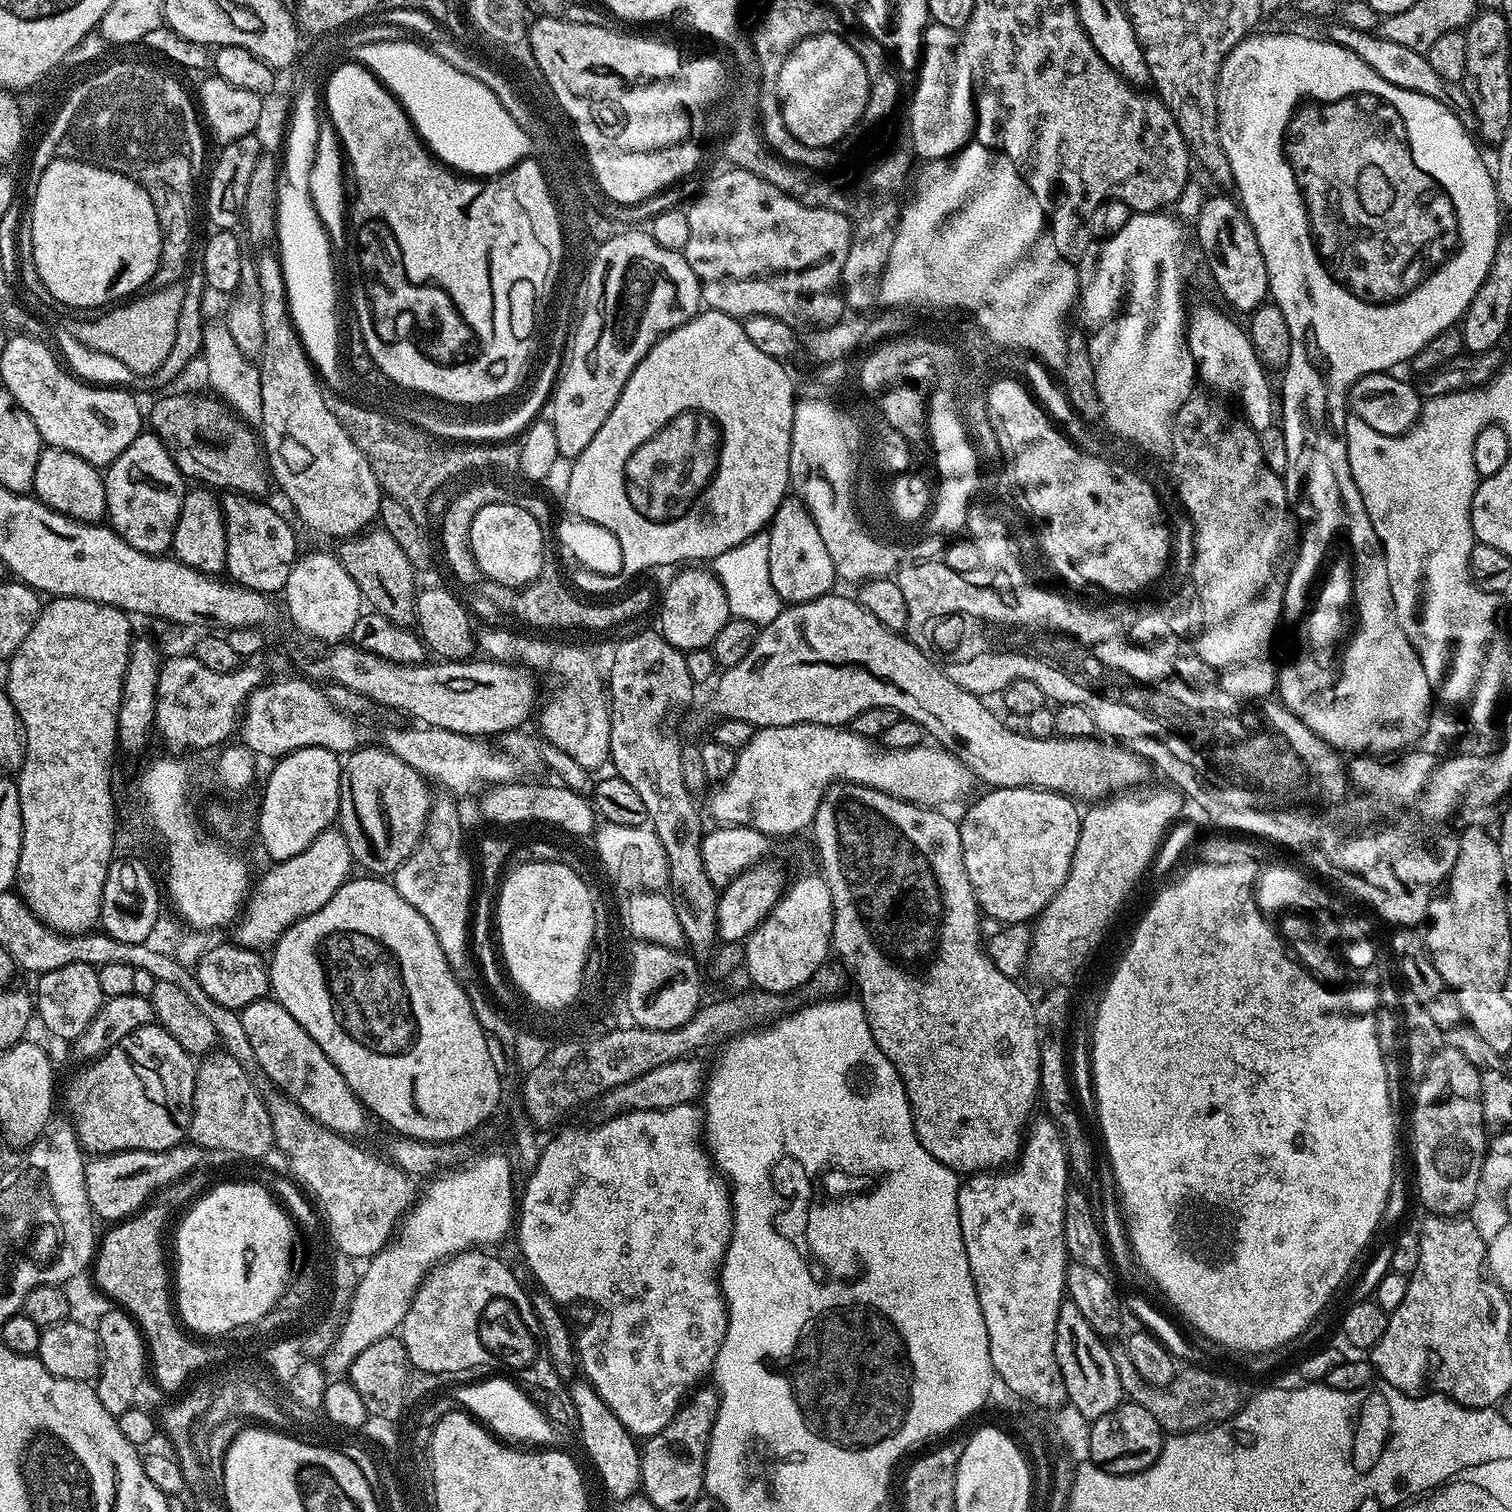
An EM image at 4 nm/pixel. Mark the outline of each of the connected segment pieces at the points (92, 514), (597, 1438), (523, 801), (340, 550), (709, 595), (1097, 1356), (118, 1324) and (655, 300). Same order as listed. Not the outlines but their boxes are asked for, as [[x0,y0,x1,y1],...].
[[33,447,106,523],[567,1378,640,1502],[480,782,598,836],[334,526,417,625],[658,570,732,653],[1056,1302,1122,1421],[94,1306,146,1416],[550,234,701,462]]

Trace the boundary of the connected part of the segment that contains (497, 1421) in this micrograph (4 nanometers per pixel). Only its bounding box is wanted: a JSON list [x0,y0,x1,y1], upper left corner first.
[454,1378,556,1446]

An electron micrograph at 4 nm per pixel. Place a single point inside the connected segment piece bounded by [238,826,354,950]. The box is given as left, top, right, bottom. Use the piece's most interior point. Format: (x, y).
(293, 888)

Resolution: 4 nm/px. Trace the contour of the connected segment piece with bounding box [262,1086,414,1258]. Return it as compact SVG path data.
M265 1087L262 1095L270 1114L275 1147L288 1159L291 1175L318 1205L323 1219L328 1219L335 1251L351 1258L377 1256L393 1239L404 1213L414 1203L413 1181L408 1173L395 1163L379 1160L372 1152L363 1152L358 1145L351 1144L349 1137L321 1127L275 1087Z

